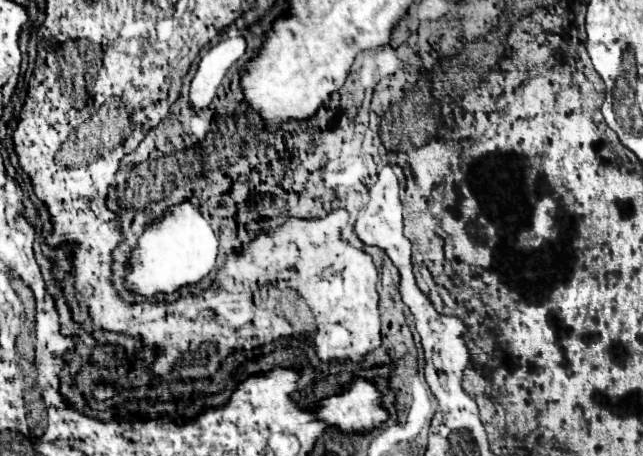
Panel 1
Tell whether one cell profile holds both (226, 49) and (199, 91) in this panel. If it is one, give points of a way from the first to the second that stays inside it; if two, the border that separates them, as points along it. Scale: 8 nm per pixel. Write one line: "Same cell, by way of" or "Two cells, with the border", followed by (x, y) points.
Same cell, by way of (211, 70)

